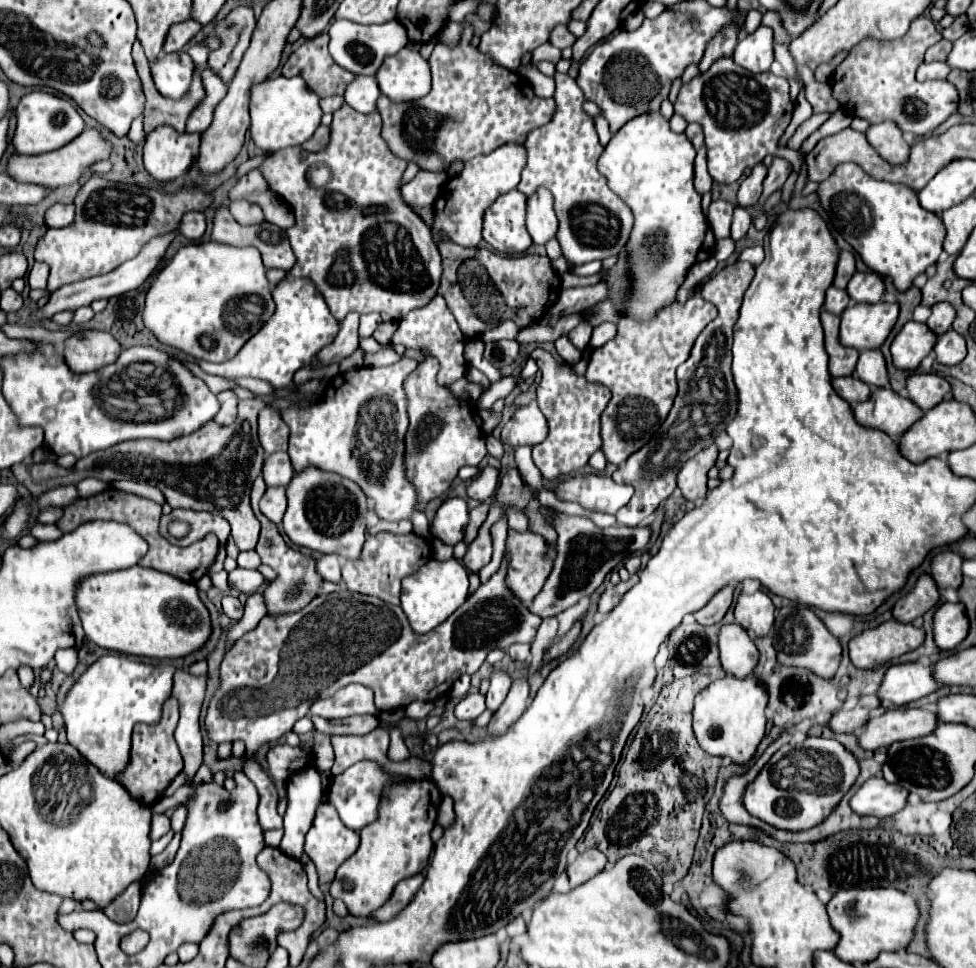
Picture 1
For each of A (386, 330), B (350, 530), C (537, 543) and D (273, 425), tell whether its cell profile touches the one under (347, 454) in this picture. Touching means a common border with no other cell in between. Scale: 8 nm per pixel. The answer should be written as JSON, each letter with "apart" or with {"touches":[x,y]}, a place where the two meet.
{"A":"apart","B":{"touches":[338,474]},"C":"apart","D":{"touches":[288,430]}}

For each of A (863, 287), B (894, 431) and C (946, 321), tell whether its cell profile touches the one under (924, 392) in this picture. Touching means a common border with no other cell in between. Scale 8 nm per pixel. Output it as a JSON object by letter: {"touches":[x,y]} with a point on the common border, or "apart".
{"A":"apart","B":{"touches":[916,404]},"C":"apart"}

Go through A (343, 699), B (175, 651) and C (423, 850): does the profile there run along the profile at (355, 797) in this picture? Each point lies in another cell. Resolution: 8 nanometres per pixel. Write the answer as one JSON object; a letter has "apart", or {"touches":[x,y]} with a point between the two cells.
{"A":"apart","B":"apart","C":{"touches":[378,806]}}

